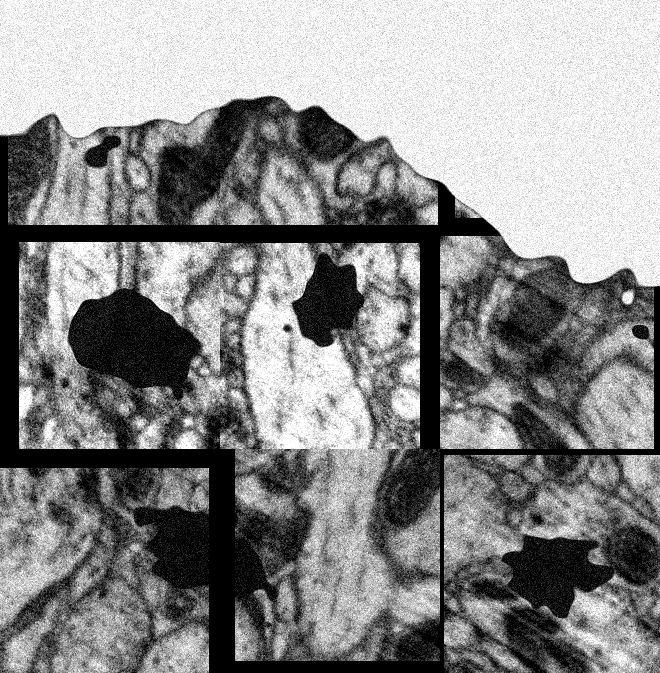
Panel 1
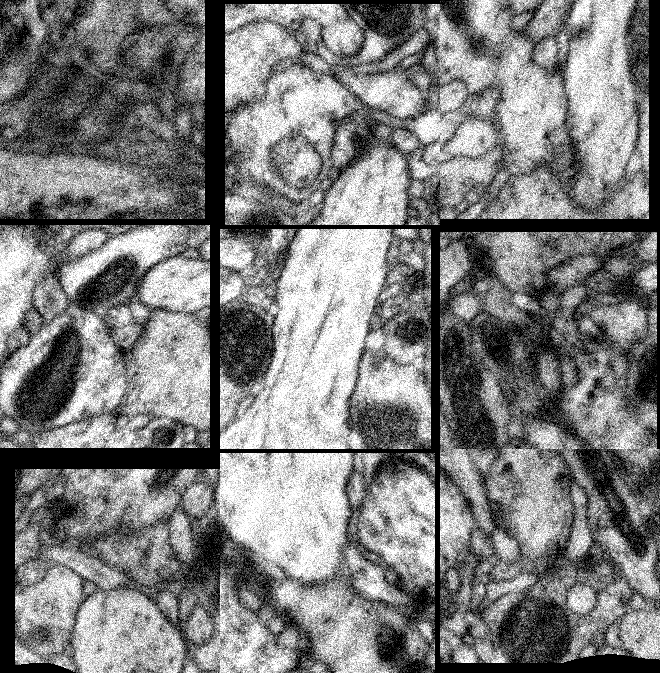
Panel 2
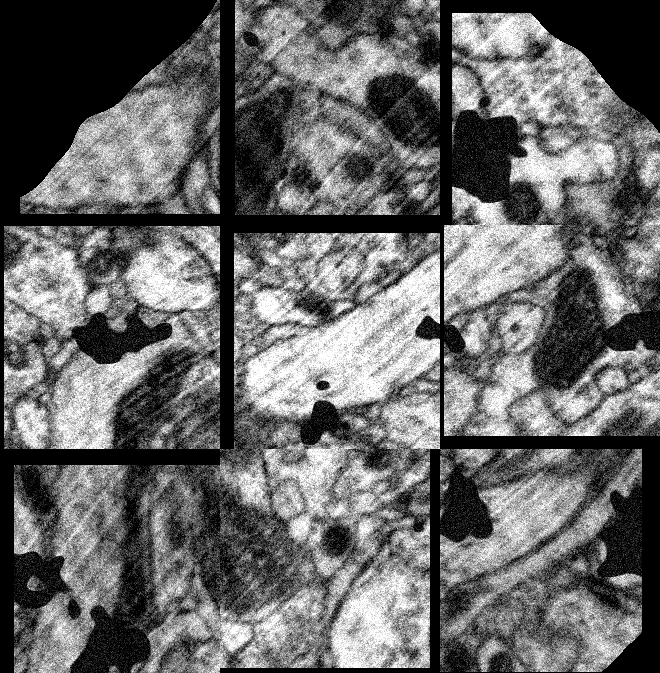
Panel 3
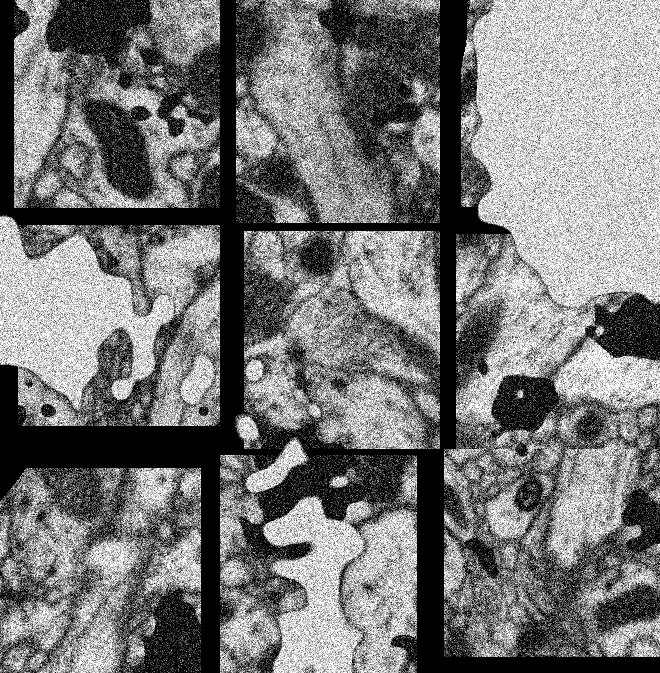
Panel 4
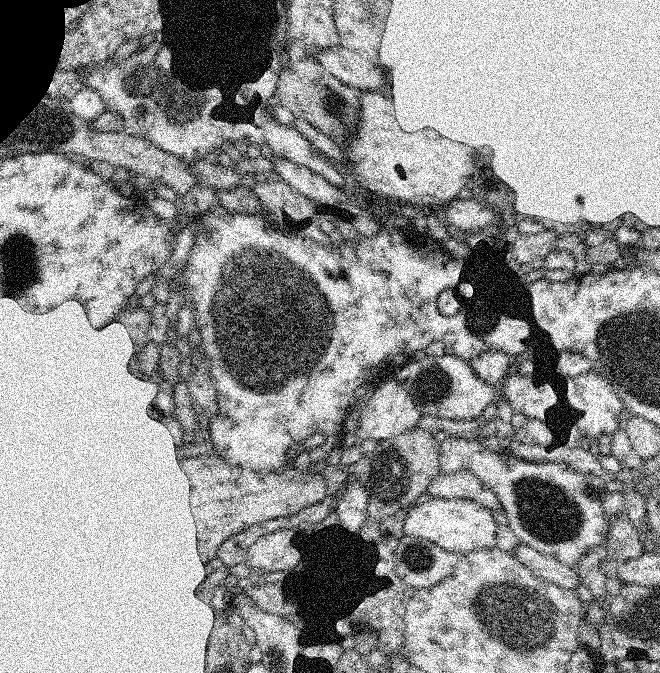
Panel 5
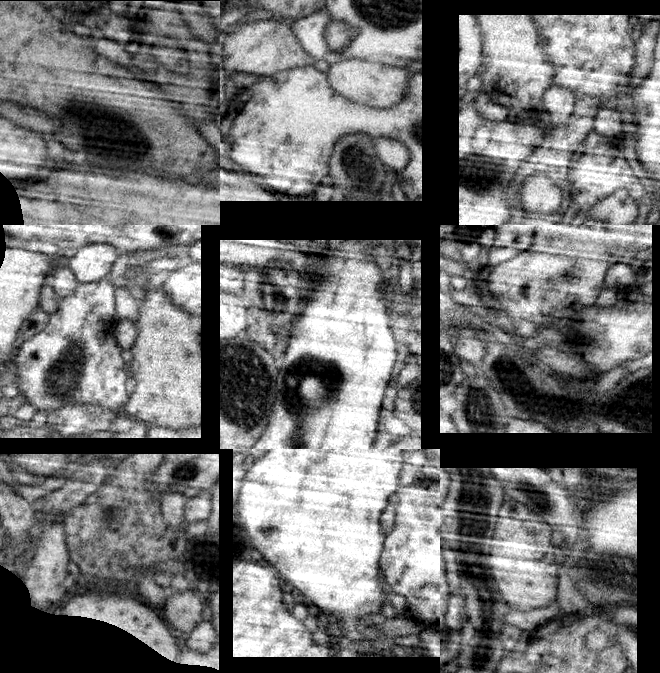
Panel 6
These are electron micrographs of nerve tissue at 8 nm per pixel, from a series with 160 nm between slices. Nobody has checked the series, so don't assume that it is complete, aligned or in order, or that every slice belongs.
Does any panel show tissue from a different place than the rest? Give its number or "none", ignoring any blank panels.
5

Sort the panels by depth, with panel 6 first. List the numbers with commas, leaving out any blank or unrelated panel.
6, 2, 1, 3, 4

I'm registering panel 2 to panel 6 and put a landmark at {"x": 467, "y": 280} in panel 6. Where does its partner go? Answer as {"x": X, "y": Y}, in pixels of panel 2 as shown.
{"x": 454, "y": 247}

